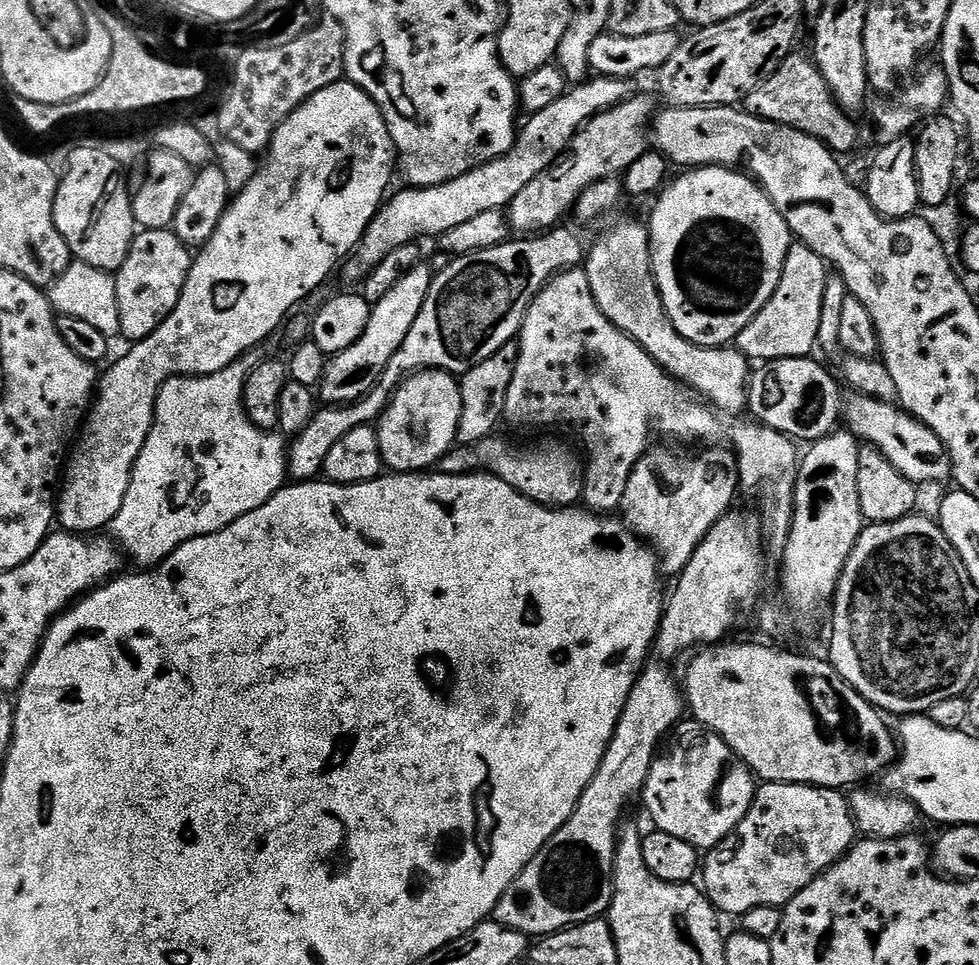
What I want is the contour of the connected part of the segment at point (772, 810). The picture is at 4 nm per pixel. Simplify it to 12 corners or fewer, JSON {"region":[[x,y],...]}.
{"region":[[761,783],[703,857],[717,913],[780,908],[857,843],[843,791]]}

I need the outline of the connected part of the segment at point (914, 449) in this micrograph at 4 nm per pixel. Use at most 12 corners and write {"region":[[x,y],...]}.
{"region":[[857,395],[848,424],[912,484],[952,480],[938,434],[900,406]]}

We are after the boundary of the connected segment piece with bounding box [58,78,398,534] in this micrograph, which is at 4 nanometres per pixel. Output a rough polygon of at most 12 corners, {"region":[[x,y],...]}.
{"region":[[347,78],[278,126],[66,468],[112,504],[175,376],[253,351],[355,252],[398,164]]}

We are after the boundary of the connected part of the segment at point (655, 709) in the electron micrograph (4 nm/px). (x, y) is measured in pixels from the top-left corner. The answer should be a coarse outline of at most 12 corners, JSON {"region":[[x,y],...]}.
{"region":[[649,659],[598,774],[495,919],[539,938],[607,913],[624,811],[685,712]]}

